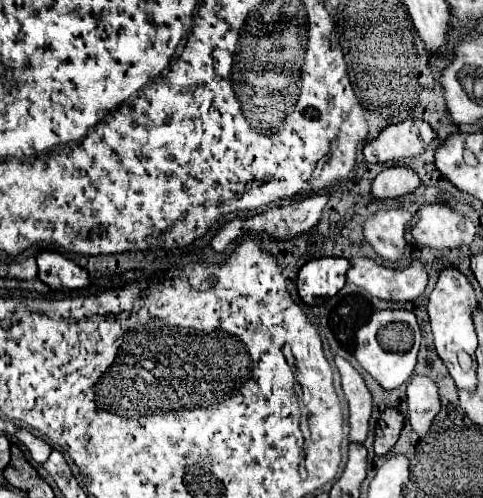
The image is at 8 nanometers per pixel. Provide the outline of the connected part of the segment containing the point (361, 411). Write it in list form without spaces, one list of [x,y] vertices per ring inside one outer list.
[[[335,356],[337,370],[341,374],[341,386],[343,394],[349,404],[349,442],[363,444],[367,432],[369,432],[369,416],[371,416],[371,394],[361,378],[361,374],[341,356]]]

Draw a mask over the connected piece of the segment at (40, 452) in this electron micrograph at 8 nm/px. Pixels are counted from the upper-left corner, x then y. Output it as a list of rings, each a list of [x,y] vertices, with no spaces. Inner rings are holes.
[[[41,438],[33,440],[33,452],[31,452],[31,456],[33,456],[35,462],[43,464],[49,458],[51,452],[53,452],[53,446],[49,446],[45,440],[41,440]]]

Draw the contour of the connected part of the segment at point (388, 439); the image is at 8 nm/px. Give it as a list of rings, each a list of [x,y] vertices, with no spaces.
[[[387,408],[377,426],[375,426],[375,456],[385,456],[391,452],[391,448],[395,446],[397,438],[399,438],[399,432],[403,428],[403,414],[395,408]]]

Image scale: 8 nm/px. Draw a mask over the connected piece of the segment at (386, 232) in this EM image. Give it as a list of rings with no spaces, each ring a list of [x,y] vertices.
[[[403,208],[381,210],[365,222],[363,232],[367,242],[381,258],[389,262],[399,262],[407,248],[405,228],[409,222],[411,222],[411,214]]]

